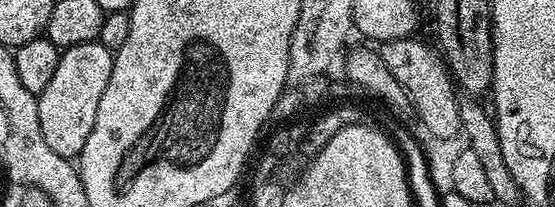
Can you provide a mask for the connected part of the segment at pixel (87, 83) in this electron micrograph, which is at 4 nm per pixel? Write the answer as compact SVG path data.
M99 41L78 43L78 47L63 50L58 68L50 78L46 91L38 94L38 123L42 123L42 139L58 155L69 159L79 158L90 131L94 131L94 118L98 115L98 102L106 83L110 83L113 50Z

